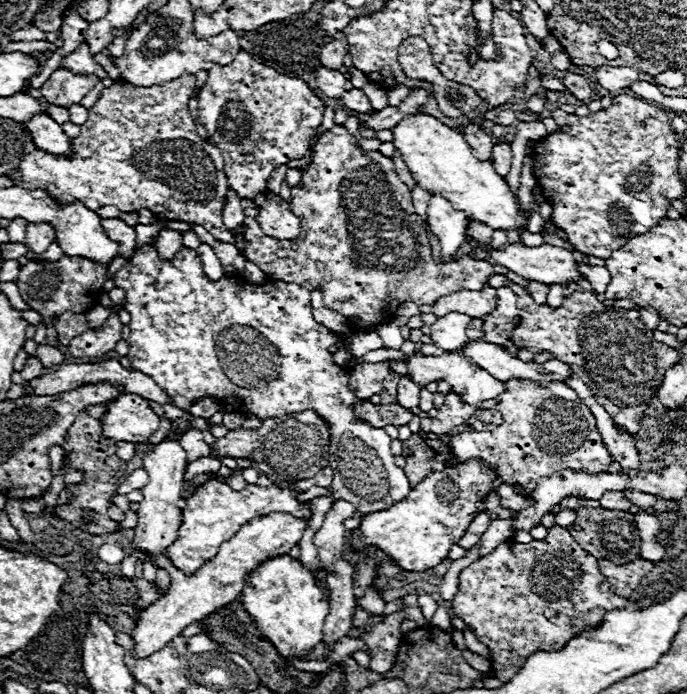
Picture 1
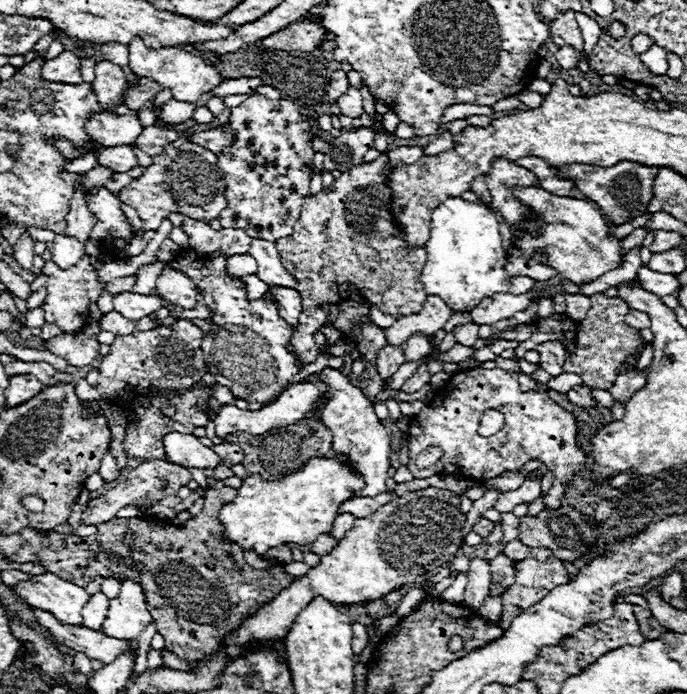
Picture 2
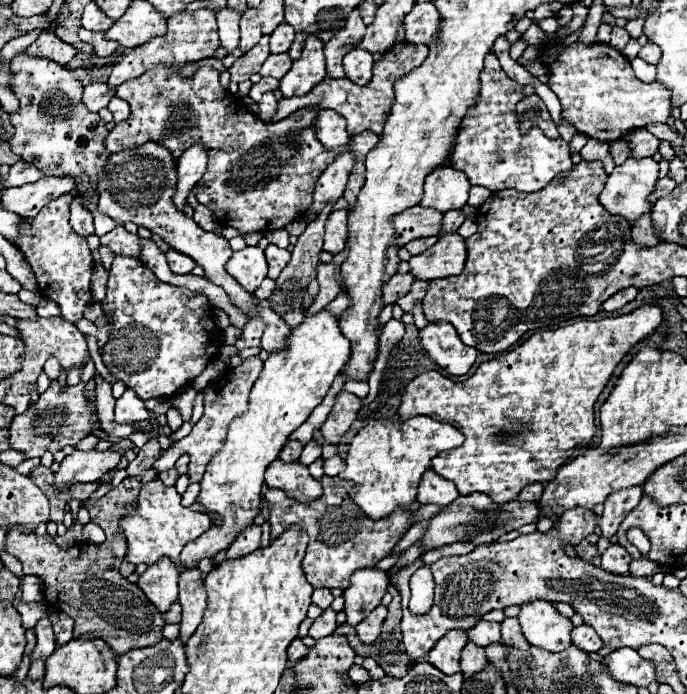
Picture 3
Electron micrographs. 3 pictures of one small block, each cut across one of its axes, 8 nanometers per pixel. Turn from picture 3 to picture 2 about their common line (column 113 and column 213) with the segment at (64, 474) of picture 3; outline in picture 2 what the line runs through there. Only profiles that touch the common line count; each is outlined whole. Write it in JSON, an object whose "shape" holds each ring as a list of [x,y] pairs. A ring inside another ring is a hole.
{"shape":[[[170,432],[166,434],[166,438],[162,440],[166,446],[166,458],[168,462],[180,464],[188,470],[192,468],[216,468],[218,464],[222,464],[220,456],[204,446],[196,436],[192,434],[180,434],[180,432]]]}

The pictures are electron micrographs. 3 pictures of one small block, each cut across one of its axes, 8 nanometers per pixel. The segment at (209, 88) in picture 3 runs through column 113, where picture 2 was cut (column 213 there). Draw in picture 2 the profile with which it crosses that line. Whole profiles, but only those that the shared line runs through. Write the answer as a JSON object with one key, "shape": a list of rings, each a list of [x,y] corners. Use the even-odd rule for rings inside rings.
{"shape":[[[214,128],[214,130],[206,130],[188,136],[188,141],[204,146],[210,152],[218,152],[224,146],[228,146],[232,142],[232,134],[230,132],[222,132],[222,128]]]}

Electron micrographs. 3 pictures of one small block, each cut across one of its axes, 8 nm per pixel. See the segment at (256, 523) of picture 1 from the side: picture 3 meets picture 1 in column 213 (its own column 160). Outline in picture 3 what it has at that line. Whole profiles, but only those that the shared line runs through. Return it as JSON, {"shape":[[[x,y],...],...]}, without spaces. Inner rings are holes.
{"shape":[[[160,558],[154,566],[148,566],[144,574],[140,574],[138,586],[162,614],[178,600],[178,574],[180,572],[168,558]]]}

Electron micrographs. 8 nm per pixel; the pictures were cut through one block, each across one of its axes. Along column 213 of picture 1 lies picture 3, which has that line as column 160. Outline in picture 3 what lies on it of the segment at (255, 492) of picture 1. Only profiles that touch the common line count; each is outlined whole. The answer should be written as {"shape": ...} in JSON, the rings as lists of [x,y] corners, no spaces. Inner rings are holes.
{"shape":[[[154,480],[142,488],[138,498],[138,510],[122,520],[122,530],[128,542],[126,560],[132,564],[154,564],[158,558],[170,558],[178,570],[182,570],[180,552],[186,544],[200,538],[210,530],[212,520],[206,514],[194,512],[180,504],[180,494],[174,486],[164,486],[160,480]]]}

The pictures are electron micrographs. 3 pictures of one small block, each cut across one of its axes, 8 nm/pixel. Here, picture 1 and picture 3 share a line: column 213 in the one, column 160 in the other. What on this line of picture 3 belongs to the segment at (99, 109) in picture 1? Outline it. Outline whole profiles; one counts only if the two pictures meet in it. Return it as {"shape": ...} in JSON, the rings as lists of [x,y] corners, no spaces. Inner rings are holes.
{"shape":[[[146,142],[136,148],[128,148],[122,152],[112,152],[108,156],[106,172],[102,172],[102,178],[98,180],[98,210],[118,224],[134,222],[138,226],[148,228],[152,234],[160,234],[170,248],[182,250],[184,254],[190,254],[190,258],[196,260],[198,266],[204,268],[206,278],[226,290],[230,296],[230,302],[242,310],[250,320],[252,318],[262,318],[264,322],[264,350],[278,350],[282,342],[286,340],[286,334],[290,334],[290,328],[286,326],[284,320],[280,320],[272,310],[262,308],[254,304],[254,296],[246,292],[226,270],[224,264],[232,256],[232,248],[226,238],[216,236],[214,232],[202,230],[192,218],[188,218],[182,210],[174,206],[174,194],[176,194],[176,182],[178,182],[178,172],[176,172],[176,160],[170,150],[166,150],[162,144],[156,142]]]}

